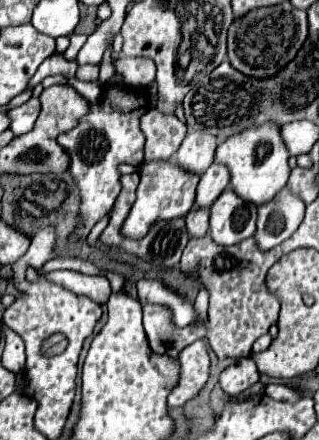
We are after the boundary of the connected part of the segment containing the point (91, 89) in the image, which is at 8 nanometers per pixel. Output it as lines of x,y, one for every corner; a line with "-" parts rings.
63,75
48,76
42,81
43,88
48,88
54,84
68,84
72,85
82,96
84,96
90,103
96,103
99,98
104,83
100,80
95,82
84,82
78,80
76,77
64,77

